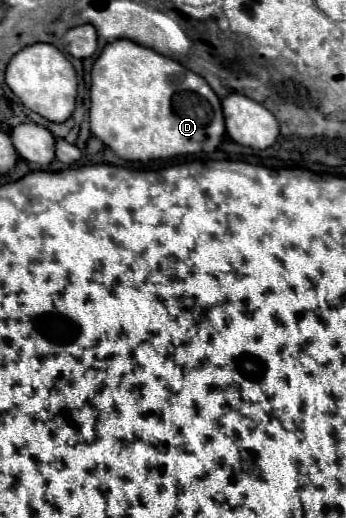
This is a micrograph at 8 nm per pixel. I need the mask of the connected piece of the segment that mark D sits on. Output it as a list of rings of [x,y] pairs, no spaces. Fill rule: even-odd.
[[[116,39],[102,49],[92,67],[90,131],[124,161],[152,161],[214,151],[224,137],[224,123],[220,99],[200,75],[134,41]]]

